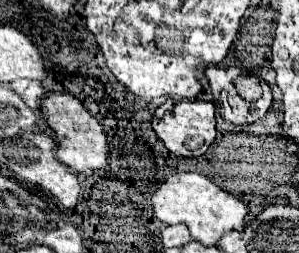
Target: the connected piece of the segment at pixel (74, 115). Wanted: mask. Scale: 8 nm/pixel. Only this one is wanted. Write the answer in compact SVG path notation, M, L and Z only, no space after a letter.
M50 93L44 99L42 111L46 115L48 125L56 131L58 159L66 167L82 173L82 171L100 171L108 165L108 157L110 157L108 135L106 135L104 127L100 125L100 121L84 107L84 103L80 99L76 99L74 95L66 95L66 93Z

